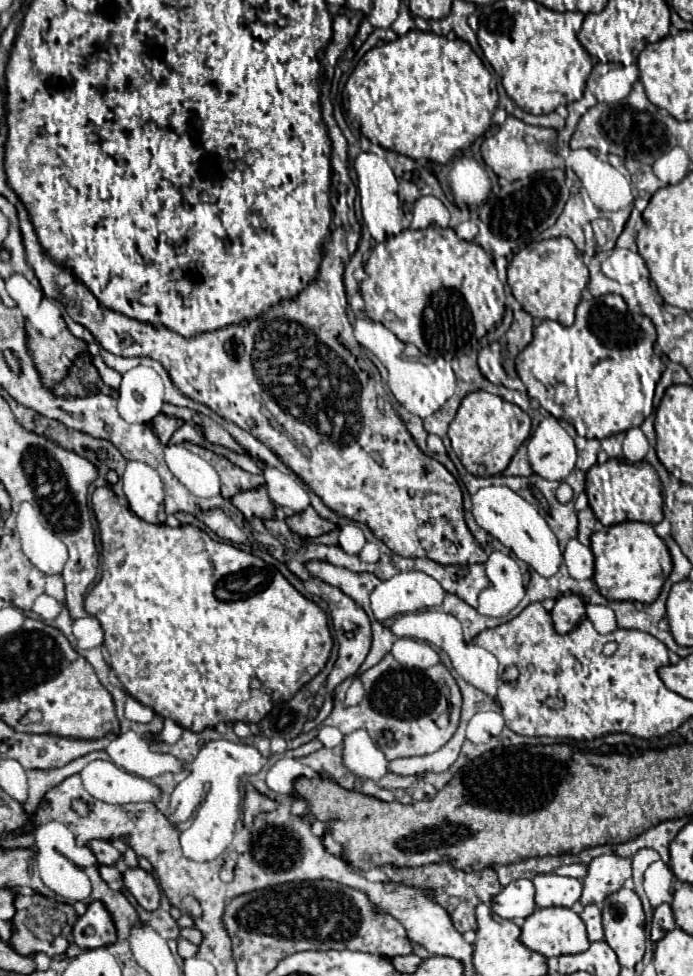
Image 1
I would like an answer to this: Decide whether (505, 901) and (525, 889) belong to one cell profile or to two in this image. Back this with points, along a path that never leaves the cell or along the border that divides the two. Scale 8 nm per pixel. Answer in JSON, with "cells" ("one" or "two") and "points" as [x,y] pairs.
{"cells":"one","points":[[519,895]]}

